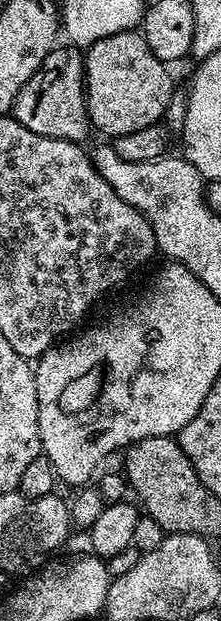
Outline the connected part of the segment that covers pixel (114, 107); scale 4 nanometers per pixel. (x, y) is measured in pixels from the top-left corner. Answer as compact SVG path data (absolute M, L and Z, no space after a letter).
M135 29L118 32L117 35L106 36L104 39L100 39L97 43L94 43L93 46L87 47L86 53L84 54L84 91L86 92L89 123L95 129L97 126L102 133L109 134L109 139L114 140L118 136L126 136L126 132L138 132L138 128L146 128L150 124L160 122L174 93L172 78L168 75L168 70L169 67L162 60L158 60L158 56L154 56L154 52L150 52L150 44L146 44L143 33L137 32Z

